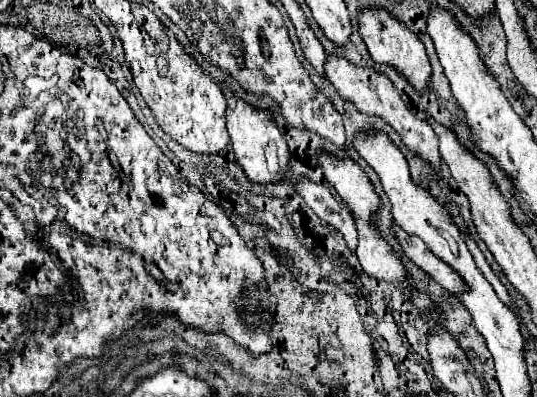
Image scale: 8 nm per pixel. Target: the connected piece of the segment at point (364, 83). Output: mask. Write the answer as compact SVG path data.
M329 56L327 58L327 62L325 62L325 70L327 70L327 80L335 86L335 90L339 92L339 96L345 100L345 102L351 102L355 108L357 108L357 112L361 112L361 114L367 114L367 116L379 116L379 118L383 118L399 136L401 136L401 140L403 140L403 144L413 152L413 154L417 154L417 156L421 156L425 162L429 162L431 164L431 168L437 172L437 176L441 178L441 174L439 174L439 164L441 164L441 156L439 156L439 148L437 148L437 136L435 136L435 132L433 132L433 128L425 122L425 120L419 120L419 118L415 118L411 112L409 112L409 108L403 104L403 100L401 100L401 96L397 94L397 90L393 88L393 84L387 80L387 76L383 76L383 74L379 74L379 72L375 72L375 70L371 70L371 68L359 68L359 66L355 66L355 64L351 64L349 60L345 60L345 58L337 58L337 56Z

